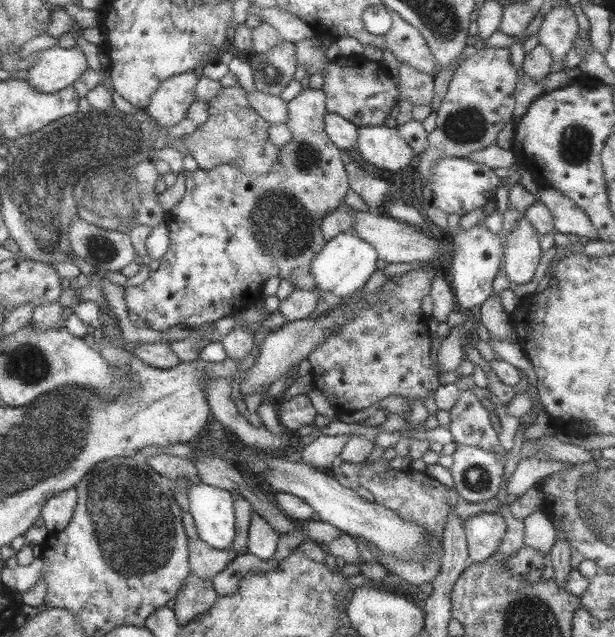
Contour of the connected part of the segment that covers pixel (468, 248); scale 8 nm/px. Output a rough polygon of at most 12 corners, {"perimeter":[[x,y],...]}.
{"perimeter":[[484,225],[456,229],[450,284],[460,312],[492,294],[501,238]]}

